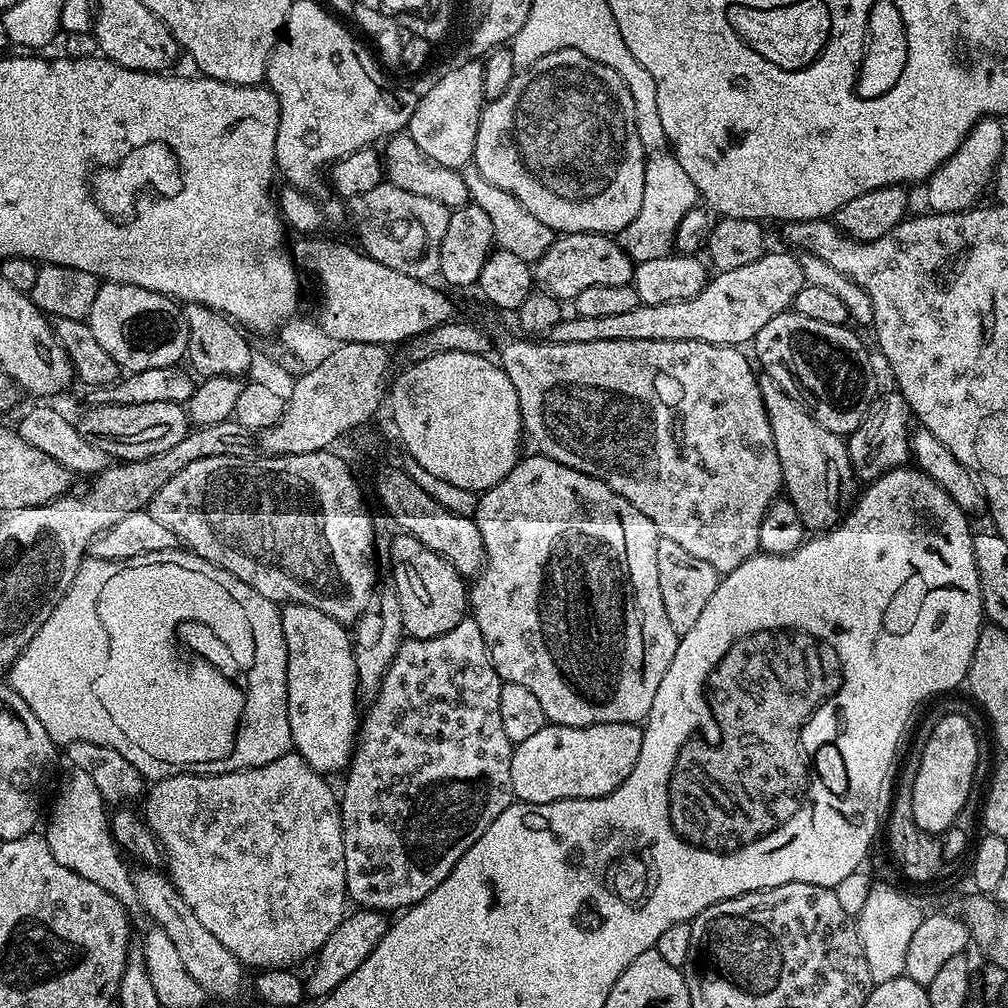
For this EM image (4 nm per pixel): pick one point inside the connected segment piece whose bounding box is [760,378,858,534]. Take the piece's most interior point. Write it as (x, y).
(819, 481)

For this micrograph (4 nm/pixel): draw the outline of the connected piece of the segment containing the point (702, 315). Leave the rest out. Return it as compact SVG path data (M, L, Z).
M783 250L784 252L765 251L763 256L758 257L754 262L749 262L746 266L735 267L734 270L726 270L725 272L717 271L715 275L707 281L707 284L696 296L690 296L685 300L672 300L664 305L646 305L637 303L634 310L625 310L622 314L609 314L603 318L586 318L575 314L569 315L567 318L560 319L553 326L550 333L551 343L554 344L569 344L570 342L634 342L635 340L665 340L666 342L710 342L711 344L730 344L733 346L751 345L756 339L758 330L762 330L762 326L766 326L766 322L770 322L770 318L778 318L778 314L789 311L796 303L796 295L798 290L802 290L805 286L804 267L800 265L799 259L791 251Z

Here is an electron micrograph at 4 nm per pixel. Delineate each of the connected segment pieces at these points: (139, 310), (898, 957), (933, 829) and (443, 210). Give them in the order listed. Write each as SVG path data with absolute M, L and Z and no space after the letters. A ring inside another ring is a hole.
M101 283L87 323L102 350L128 372L179 365L188 351L188 327L181 305L170 296L129 284Z
M878 880L871 883L864 906L855 917L855 922L873 985L890 982L903 975L911 935L918 930L923 917L924 912L916 903L888 883L878 882Z
M952 712L949 716L940 716L937 719L930 738L926 738L926 746L918 762L918 774L914 778L914 822L923 832L933 834L947 833L953 827L958 814L972 797L972 783L976 780L976 763L980 760L980 744L976 741L976 728L964 716Z
M387 182L366 190L366 194L351 197L350 204L352 220L360 235L358 244L367 256L410 278L431 281L439 273L440 243L446 235L450 211L447 206Z

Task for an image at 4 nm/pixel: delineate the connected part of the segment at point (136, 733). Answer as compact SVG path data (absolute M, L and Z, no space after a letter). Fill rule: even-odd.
M173 550L158 554L142 554L125 560L93 560L85 558L80 563L70 590L58 602L54 614L42 622L42 630L30 638L26 650L13 662L6 673L7 683L18 695L24 697L26 706L34 710L38 722L46 726L52 743L67 746L74 742L94 742L110 746L126 758L144 776L145 781L165 780L167 776L194 774L213 776L237 772L243 768L257 768L274 762L293 751L290 718L286 706L286 666L288 651L280 625L280 608L272 600L262 598L258 590L246 586L234 574L198 558L187 550Z

